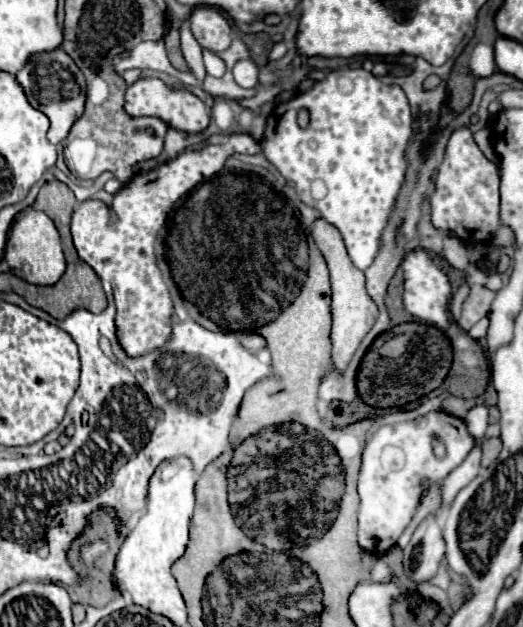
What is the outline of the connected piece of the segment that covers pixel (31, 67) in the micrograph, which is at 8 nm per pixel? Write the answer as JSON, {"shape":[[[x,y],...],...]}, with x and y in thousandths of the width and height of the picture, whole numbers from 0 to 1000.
{"shape":[[[119,80],[61,86],[61,93],[54,93],[46,108],[31,115],[31,131],[46,137],[46,150],[54,163],[92,185],[96,191],[92,223],[99,230],[119,226],[130,217],[138,198],[157,185],[161,163],[164,163],[164,131],[141,96]]]}

